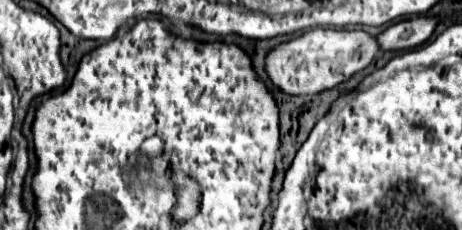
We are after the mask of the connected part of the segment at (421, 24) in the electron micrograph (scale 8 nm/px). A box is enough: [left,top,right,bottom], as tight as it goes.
[376,16,438,52]

